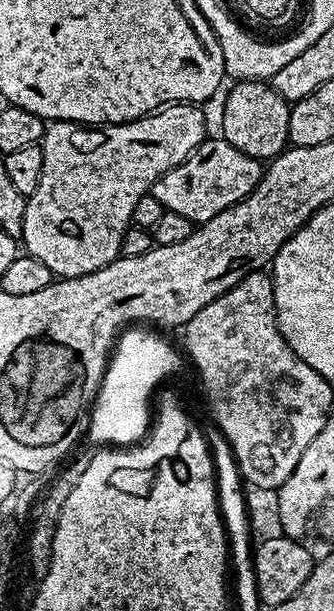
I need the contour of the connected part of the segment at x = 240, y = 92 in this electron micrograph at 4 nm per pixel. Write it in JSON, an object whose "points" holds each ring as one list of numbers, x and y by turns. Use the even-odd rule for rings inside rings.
{"points":[[239,81,223,103,222,138,241,153,260,161,270,161,288,146,287,130,291,107,275,88,263,81]]}

